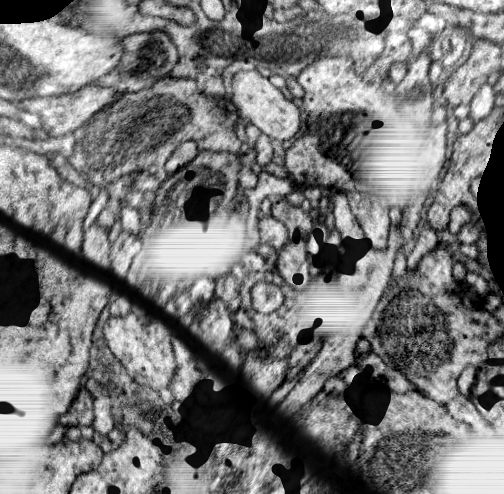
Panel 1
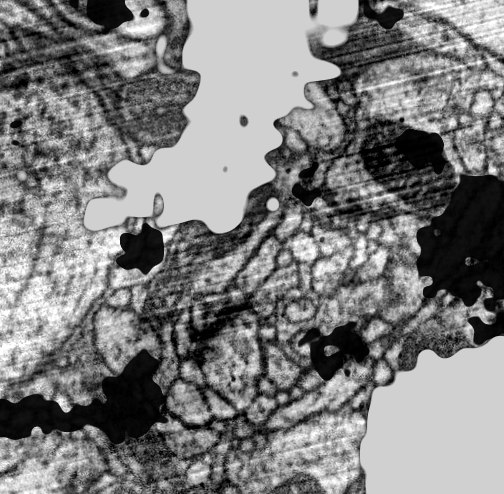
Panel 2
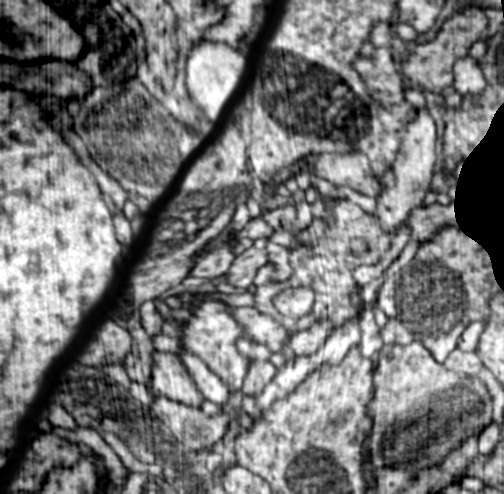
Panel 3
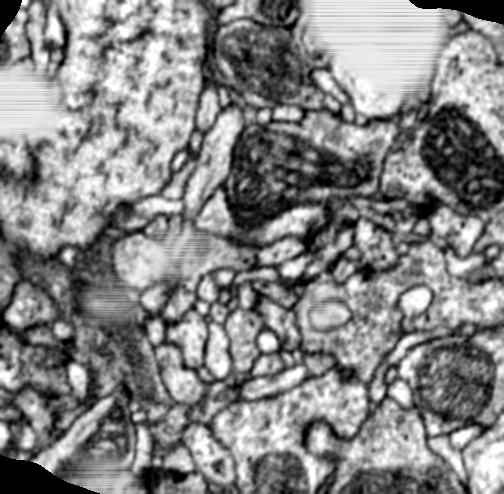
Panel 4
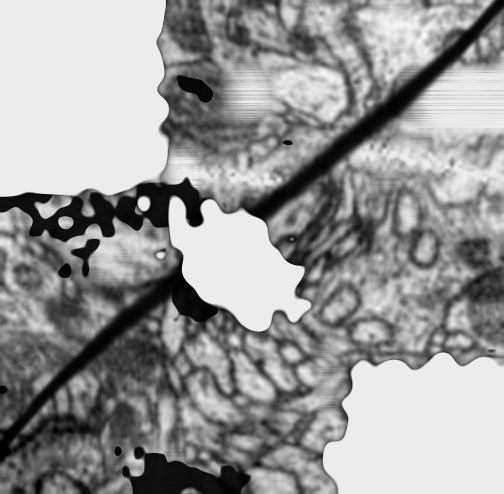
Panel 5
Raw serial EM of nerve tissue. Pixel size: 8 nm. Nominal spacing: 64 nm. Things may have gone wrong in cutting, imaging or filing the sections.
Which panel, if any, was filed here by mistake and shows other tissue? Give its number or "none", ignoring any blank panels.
none

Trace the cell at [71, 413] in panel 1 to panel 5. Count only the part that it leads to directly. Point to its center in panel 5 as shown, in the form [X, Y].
[83, 390]

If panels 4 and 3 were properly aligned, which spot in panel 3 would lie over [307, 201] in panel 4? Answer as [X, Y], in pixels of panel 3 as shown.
[210, 231]

